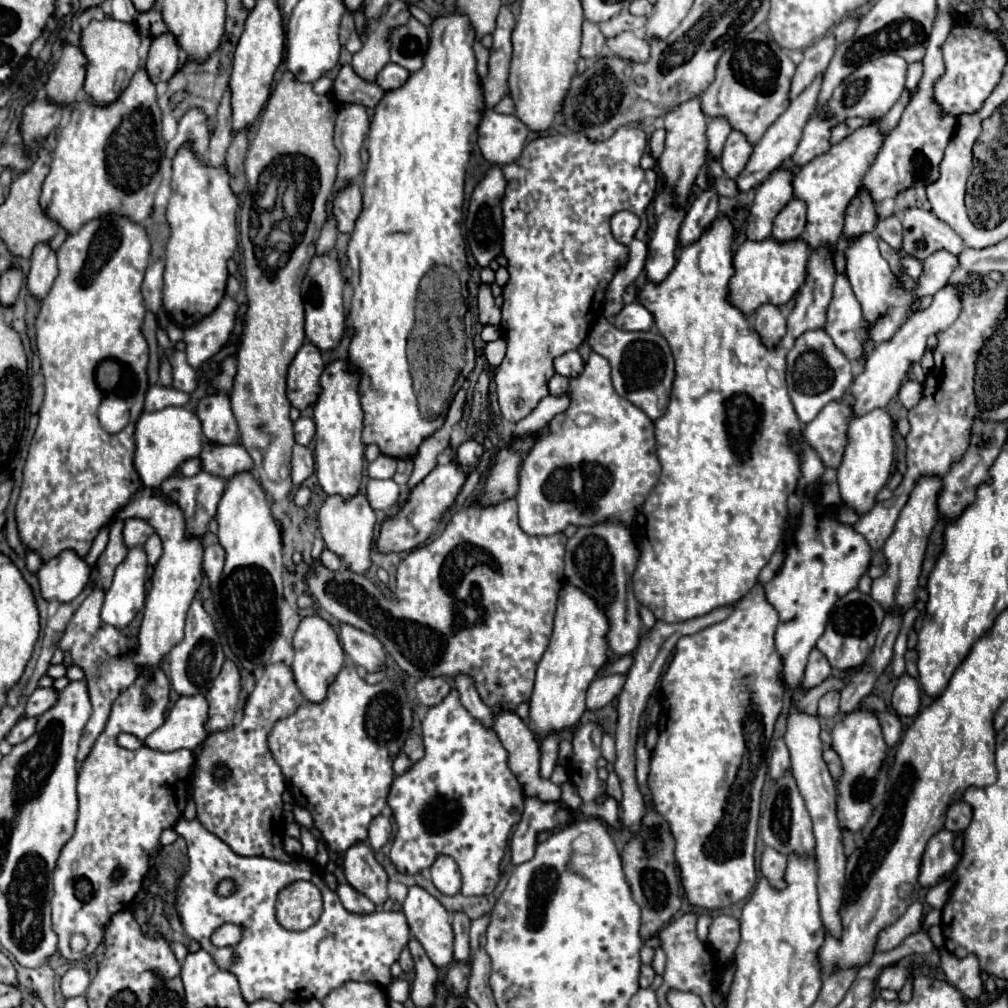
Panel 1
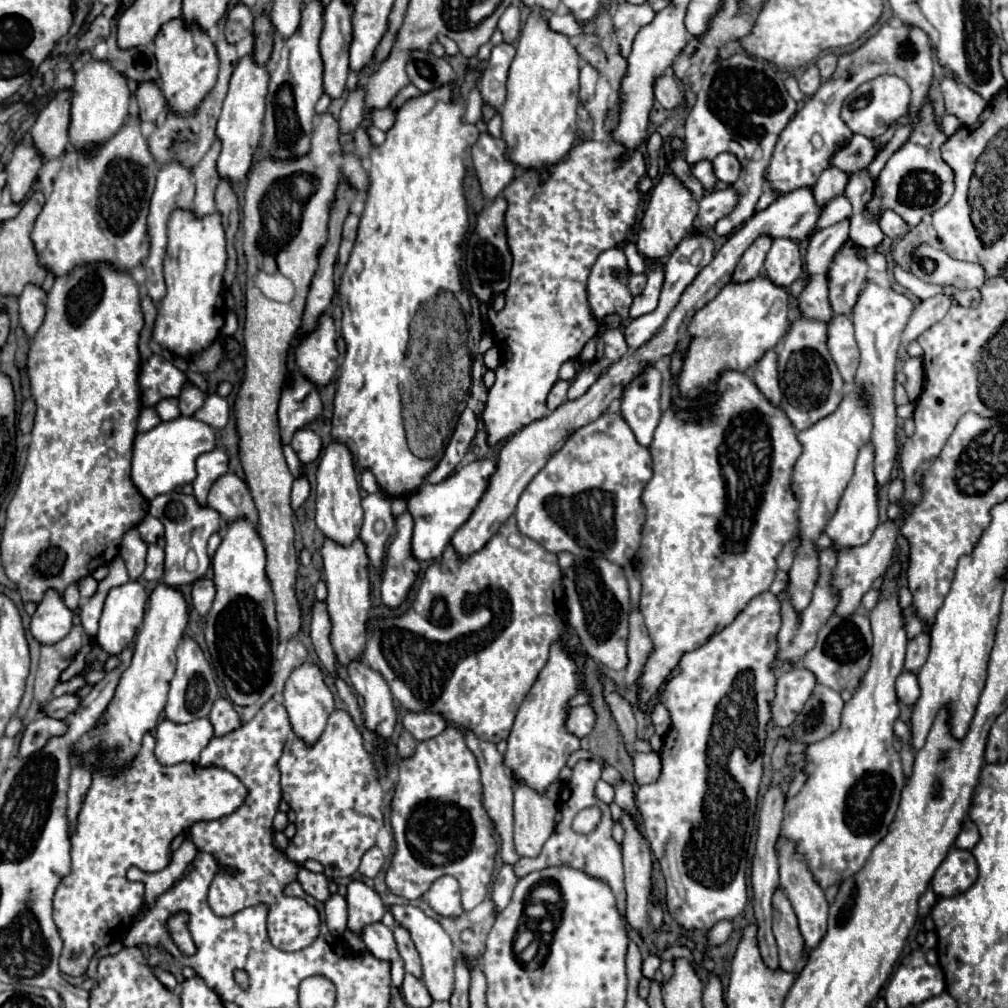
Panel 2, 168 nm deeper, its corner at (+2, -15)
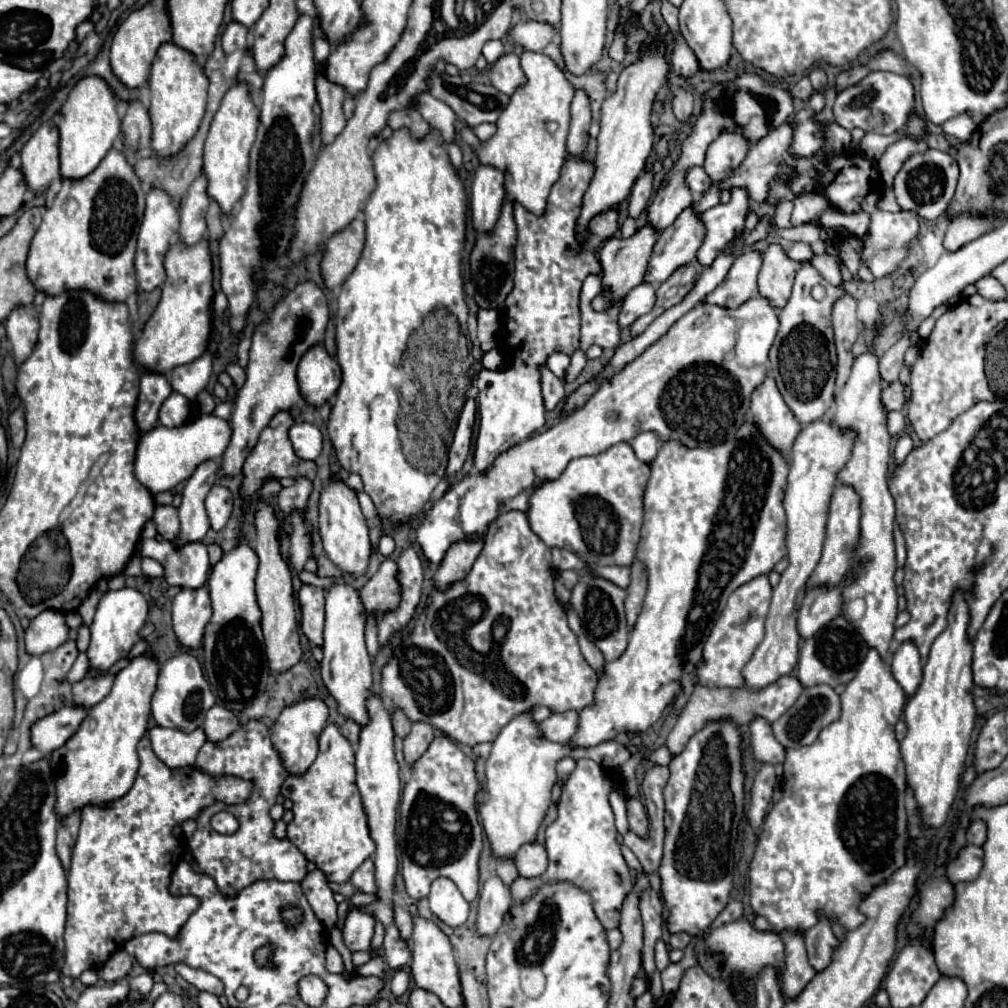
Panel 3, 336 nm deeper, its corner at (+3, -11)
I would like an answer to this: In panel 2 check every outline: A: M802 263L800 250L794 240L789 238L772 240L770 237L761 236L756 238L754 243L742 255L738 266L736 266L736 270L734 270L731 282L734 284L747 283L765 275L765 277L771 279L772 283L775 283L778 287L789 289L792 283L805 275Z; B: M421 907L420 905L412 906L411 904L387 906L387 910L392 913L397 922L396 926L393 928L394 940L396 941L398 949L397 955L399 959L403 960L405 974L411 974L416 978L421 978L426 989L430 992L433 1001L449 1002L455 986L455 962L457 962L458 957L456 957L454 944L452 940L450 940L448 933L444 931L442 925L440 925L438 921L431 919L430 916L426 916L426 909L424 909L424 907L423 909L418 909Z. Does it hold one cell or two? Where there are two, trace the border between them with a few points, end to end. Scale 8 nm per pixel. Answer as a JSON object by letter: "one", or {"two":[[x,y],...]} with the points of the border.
{"A":{"two":[[772,240],[762,263],[762,272],[764,274]]},"B":{"two":[[397,924],[402,925],[411,936],[411,941],[419,955],[421,978]]}}

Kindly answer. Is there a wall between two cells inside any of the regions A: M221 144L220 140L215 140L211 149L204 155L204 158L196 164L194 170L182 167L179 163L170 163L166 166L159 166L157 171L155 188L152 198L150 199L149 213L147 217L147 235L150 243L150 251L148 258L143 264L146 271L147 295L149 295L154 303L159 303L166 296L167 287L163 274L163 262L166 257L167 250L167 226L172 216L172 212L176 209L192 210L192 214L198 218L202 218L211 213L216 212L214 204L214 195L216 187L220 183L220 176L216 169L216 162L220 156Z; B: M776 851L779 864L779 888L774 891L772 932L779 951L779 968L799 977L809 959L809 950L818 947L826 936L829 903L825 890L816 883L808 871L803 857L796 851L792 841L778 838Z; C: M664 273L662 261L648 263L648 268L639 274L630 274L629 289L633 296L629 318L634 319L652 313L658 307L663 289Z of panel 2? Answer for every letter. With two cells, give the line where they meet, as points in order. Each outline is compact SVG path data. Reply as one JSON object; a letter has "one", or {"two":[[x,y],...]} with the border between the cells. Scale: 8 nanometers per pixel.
{"A":{"two":[[192,170],[191,179],[194,193],[191,209]]},"B":{"two":[[779,888],[785,892],[796,915],[800,934],[808,950]]},"C":{"two":[[647,270],[646,282],[643,288],[638,294],[633,296]]}}

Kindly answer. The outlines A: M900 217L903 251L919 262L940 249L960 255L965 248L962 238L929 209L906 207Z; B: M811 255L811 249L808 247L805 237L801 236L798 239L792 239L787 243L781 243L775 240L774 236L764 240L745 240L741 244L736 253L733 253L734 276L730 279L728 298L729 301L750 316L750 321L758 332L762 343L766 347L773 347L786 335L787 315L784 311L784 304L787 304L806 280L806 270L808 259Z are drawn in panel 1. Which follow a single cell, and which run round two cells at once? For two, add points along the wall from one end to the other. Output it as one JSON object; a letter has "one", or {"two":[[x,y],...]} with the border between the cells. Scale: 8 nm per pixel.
{"A":"one","B":{"two":[[782,307],[769,302],[762,303],[751,316]]}}

